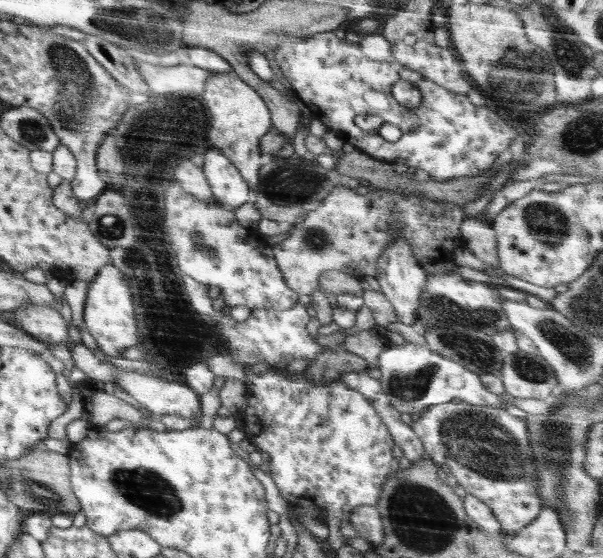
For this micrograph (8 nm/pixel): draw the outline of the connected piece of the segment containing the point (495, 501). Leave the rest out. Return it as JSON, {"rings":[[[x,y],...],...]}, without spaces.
{"rings":[[[462,400],[433,405],[420,415],[414,416],[411,425],[413,432],[422,442],[425,457],[439,465],[443,472],[448,471],[456,478],[457,484],[468,495],[476,497],[492,510],[492,515],[500,523],[504,535],[520,532],[532,523],[543,508],[542,498],[538,498],[530,444],[526,435],[526,423],[522,418],[512,416],[506,408],[472,405]]]}

